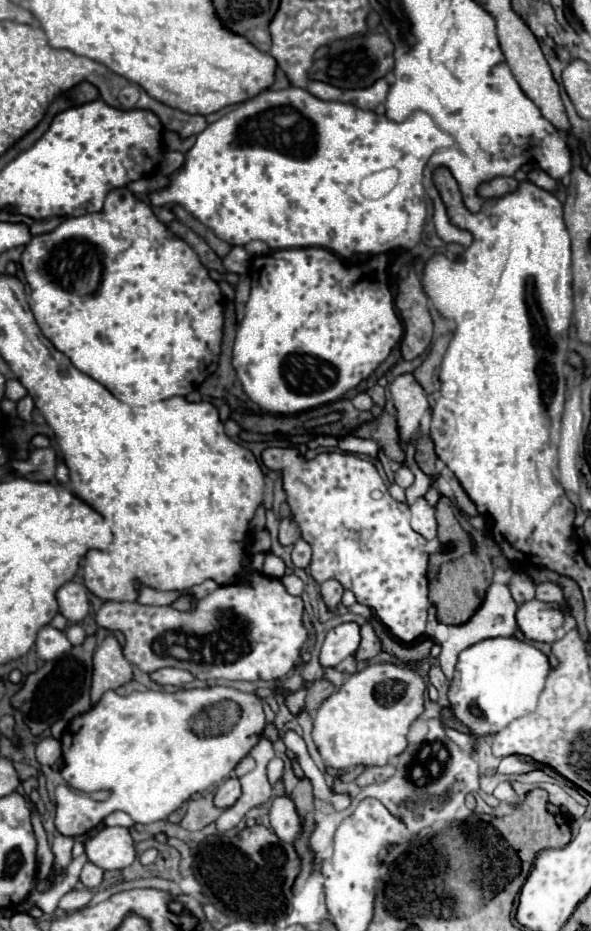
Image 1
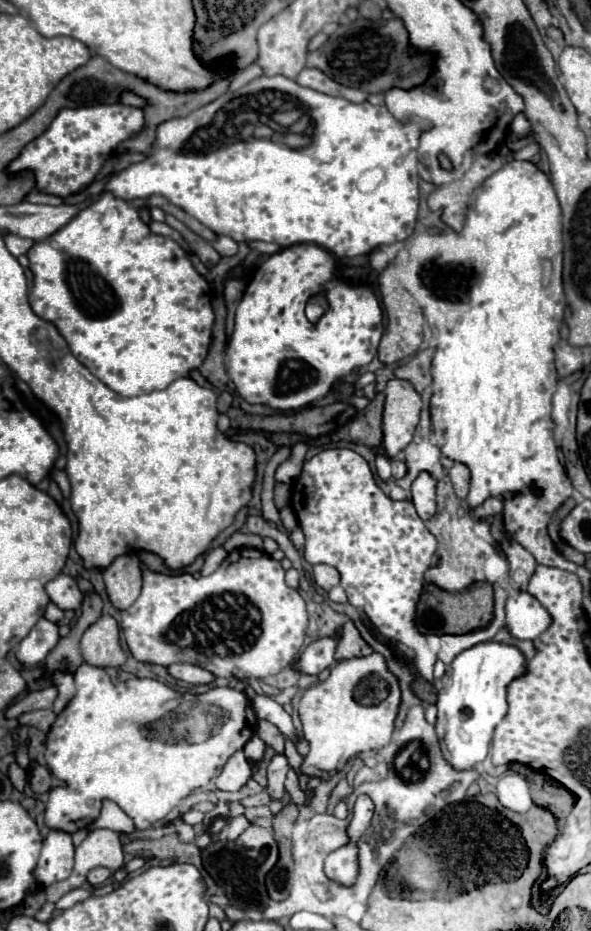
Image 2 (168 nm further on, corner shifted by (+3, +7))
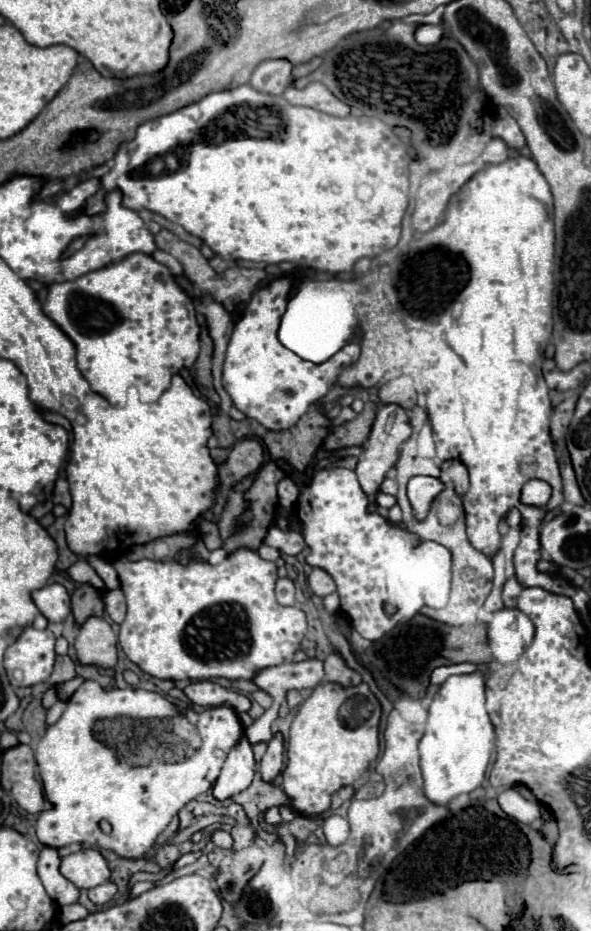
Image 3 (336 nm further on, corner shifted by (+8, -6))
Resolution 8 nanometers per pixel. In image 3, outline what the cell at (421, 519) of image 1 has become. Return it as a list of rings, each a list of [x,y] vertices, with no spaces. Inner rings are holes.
[[[412,476],[408,482],[408,500],[418,520],[424,520],[432,500],[444,490],[444,482],[432,476]]]

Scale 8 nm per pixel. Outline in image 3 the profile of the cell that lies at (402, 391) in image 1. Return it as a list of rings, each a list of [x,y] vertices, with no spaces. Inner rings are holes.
[[[388,404],[388,406],[380,406],[370,438],[366,442],[366,450],[362,454],[362,458],[356,464],[356,474],[358,474],[358,482],[362,486],[362,490],[366,492],[368,500],[370,500],[370,512],[376,512],[378,504],[376,504],[376,492],[382,484],[382,480],[386,478],[386,472],[396,464],[398,460],[398,446],[402,442],[406,442],[412,434],[412,426],[408,424],[408,414],[404,408],[396,406],[396,404]]]

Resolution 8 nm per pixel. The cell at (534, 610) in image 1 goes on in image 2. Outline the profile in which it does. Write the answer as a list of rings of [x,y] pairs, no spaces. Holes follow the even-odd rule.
[[[513,593],[505,605],[507,629],[515,639],[535,639],[551,625],[549,611],[529,593]]]

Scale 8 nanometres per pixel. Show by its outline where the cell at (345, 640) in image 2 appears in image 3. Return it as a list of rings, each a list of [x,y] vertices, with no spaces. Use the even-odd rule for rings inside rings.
[[[332,652],[326,660],[324,660],[324,672],[326,672],[326,680],[332,684],[342,684],[342,686],[358,686],[360,674],[356,674],[354,670],[350,670],[344,660]]]

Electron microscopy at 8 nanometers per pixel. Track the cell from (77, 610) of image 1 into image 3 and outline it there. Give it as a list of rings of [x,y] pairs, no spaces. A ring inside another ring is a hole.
[[[46,584],[32,592],[32,600],[36,608],[46,616],[48,622],[62,622],[70,612],[70,596],[62,584]]]

